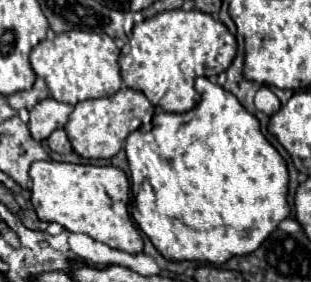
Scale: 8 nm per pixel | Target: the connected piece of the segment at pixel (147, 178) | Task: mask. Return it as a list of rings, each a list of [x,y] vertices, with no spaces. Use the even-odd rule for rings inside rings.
[[[197,78],[195,88],[201,94],[201,102],[193,110],[183,114],[157,112],[151,120],[151,130],[135,130],[127,136],[125,152],[133,192],[131,216],[163,258],[221,266],[233,256],[255,252],[279,222],[289,216],[289,174],[285,160],[261,134],[259,120],[231,92],[207,78]]]

